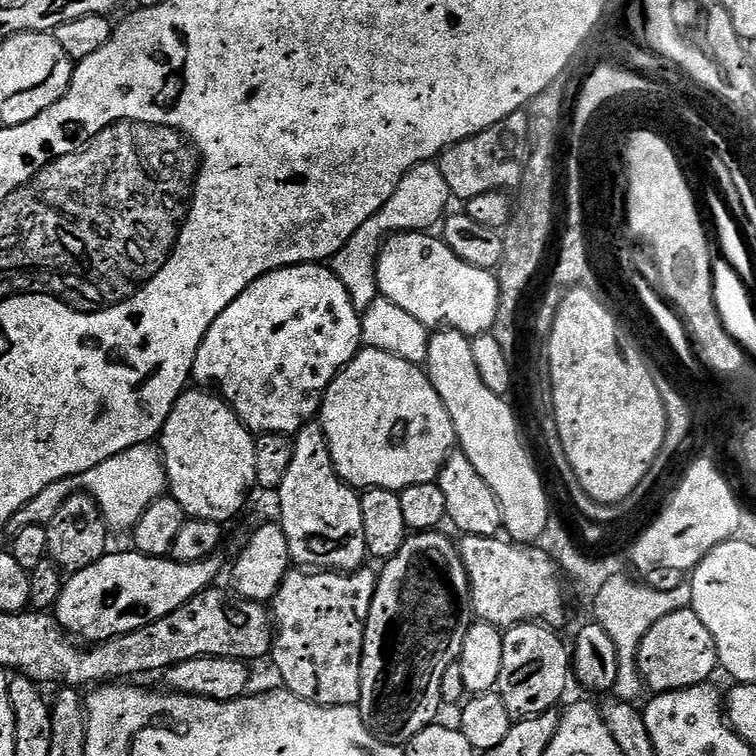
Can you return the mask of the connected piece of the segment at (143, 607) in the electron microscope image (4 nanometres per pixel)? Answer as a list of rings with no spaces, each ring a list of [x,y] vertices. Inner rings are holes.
[[[135,550],[109,551],[94,566],[71,573],[54,609],[56,621],[73,638],[84,642],[109,640],[130,634],[158,618],[166,618],[178,606],[190,602],[199,592],[213,587],[220,572],[219,559],[179,564],[163,556],[144,556]],[[84,639],[84,640],[82,640]]]

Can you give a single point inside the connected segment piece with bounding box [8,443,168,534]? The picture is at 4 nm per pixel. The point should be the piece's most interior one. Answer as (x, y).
(124, 487)

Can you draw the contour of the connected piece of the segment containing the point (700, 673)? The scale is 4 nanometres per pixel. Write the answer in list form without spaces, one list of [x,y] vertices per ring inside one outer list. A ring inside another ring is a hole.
[[[690,606],[682,610],[674,610],[666,614],[666,618],[658,618],[654,626],[650,626],[646,638],[638,646],[638,670],[645,685],[653,693],[686,690],[690,686],[709,683],[712,675],[718,672],[716,647],[714,638],[706,626],[702,626],[702,618]]]

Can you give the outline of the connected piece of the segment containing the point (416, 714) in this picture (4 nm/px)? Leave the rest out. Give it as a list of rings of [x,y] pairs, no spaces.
[[[440,530],[411,533],[408,539],[404,541],[402,550],[398,550],[398,554],[394,554],[388,560],[383,561],[381,568],[384,569],[379,569],[376,577],[376,589],[374,590],[374,598],[370,602],[370,614],[364,631],[364,649],[362,650],[362,662],[360,663],[360,702],[358,707],[360,716],[364,719],[364,725],[369,728],[373,736],[383,740],[385,744],[403,746],[408,743],[410,738],[414,738],[414,734],[418,734],[418,730],[430,726],[439,717],[436,715],[439,714],[440,708],[442,709],[440,698],[442,674],[446,674],[446,670],[450,670],[450,666],[459,661],[462,642],[466,642],[466,634],[470,630],[472,623],[474,623],[470,582],[466,574],[466,566],[460,557],[460,549],[455,539],[452,541],[450,537],[443,536],[442,533],[443,531]]]

